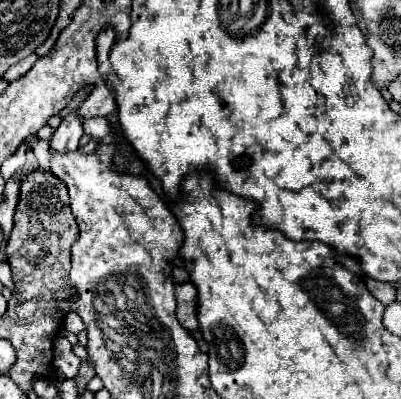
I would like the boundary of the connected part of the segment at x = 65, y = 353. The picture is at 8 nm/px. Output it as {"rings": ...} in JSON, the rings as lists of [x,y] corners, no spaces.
{"rings":[[[56,335],[54,337],[54,345],[52,345],[52,353],[54,353],[54,367],[58,367],[68,379],[78,375],[80,369],[80,359],[72,353],[72,345],[64,335]]]}

